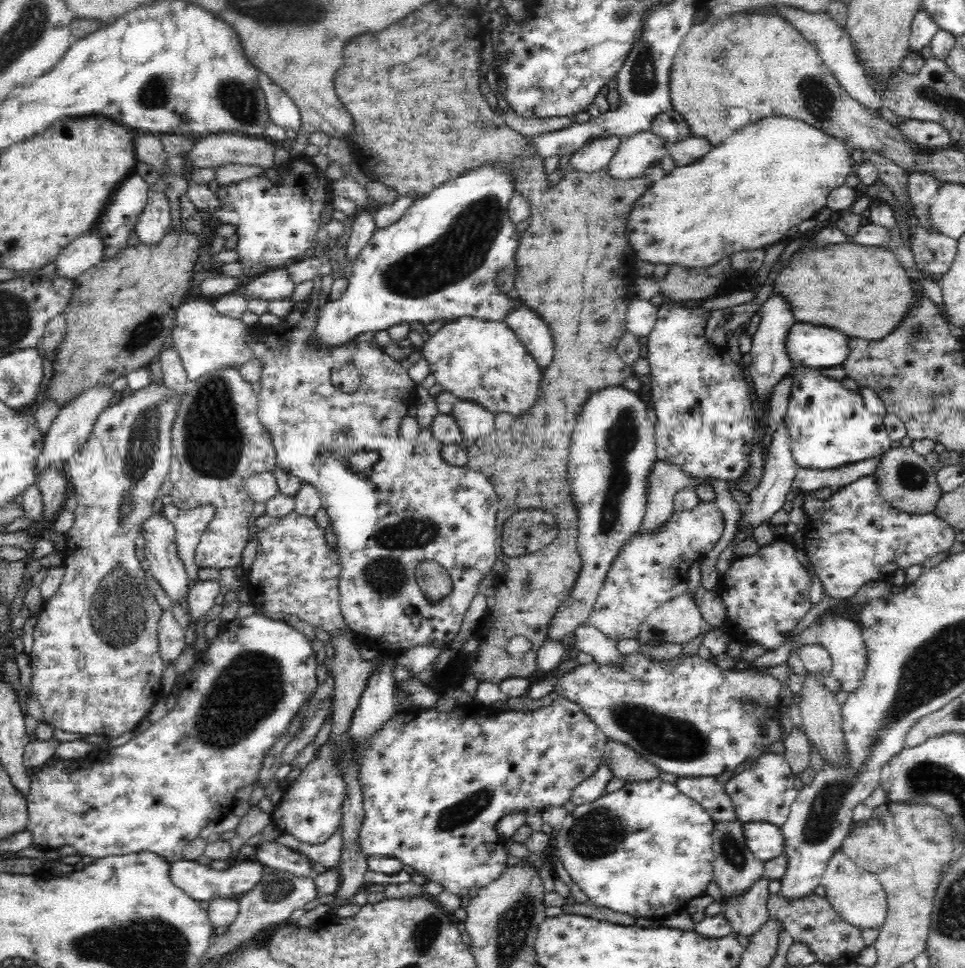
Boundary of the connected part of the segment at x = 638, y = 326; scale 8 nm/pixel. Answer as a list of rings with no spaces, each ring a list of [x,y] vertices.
[[[634,299],[627,306],[625,314],[625,326],[627,333],[636,337],[648,337],[655,328],[659,307],[650,301]]]

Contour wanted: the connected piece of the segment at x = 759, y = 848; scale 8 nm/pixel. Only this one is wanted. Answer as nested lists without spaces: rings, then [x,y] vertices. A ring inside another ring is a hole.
[[[742,823],[746,846],[758,860],[767,861],[784,853],[781,827],[770,823]]]

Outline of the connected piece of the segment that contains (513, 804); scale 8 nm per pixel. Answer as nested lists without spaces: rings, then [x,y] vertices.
[[[560,696],[549,706],[528,711],[510,710],[507,712],[493,710],[490,706],[477,704],[475,701],[467,705],[458,705],[452,714],[442,714],[433,709],[424,709],[410,716],[396,714],[372,737],[368,748],[359,758],[359,781],[363,792],[363,808],[365,818],[359,834],[361,851],[368,857],[372,855],[392,857],[400,860],[403,865],[408,865],[417,873],[426,877],[426,882],[438,883],[442,891],[452,893],[458,897],[466,896],[472,888],[480,890],[492,881],[495,881],[501,872],[507,868],[510,852],[506,845],[498,840],[496,825],[500,818],[510,816],[512,812],[527,813],[530,809],[544,811],[546,808],[564,806],[572,796],[573,790],[592,772],[602,764],[605,754],[605,745],[608,743],[604,732],[597,728],[592,719],[582,711],[580,705],[572,703]]]

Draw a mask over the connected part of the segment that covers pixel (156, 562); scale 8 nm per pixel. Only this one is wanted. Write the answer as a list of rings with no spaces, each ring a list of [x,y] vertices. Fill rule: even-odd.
[[[152,512],[152,516],[148,516],[148,520],[144,520],[141,528],[140,533],[145,540],[145,544],[142,547],[145,552],[145,559],[149,562],[149,570],[152,571],[153,578],[160,584],[168,598],[170,598],[171,606],[180,605],[183,599],[187,600],[193,582],[189,580],[185,566],[180,560],[178,552],[176,552],[175,526],[168,522],[163,513]]]

